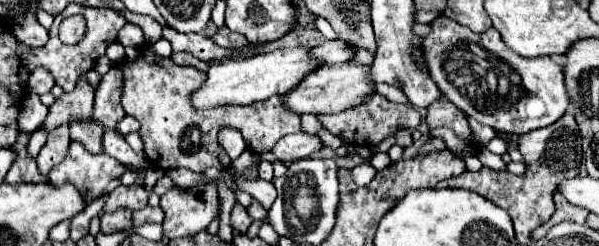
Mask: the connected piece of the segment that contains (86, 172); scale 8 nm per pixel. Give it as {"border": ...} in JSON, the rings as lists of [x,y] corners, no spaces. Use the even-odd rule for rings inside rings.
{"border":[[[71,142],[65,160],[49,172],[49,180],[55,186],[75,184],[83,194],[83,198],[87,200],[87,204],[91,204],[103,194],[105,186],[113,178],[119,178],[127,170],[133,170],[139,178],[139,186],[145,186],[145,174],[139,168],[121,164],[119,160],[107,156],[105,152],[91,154],[83,148],[83,144]]]}

